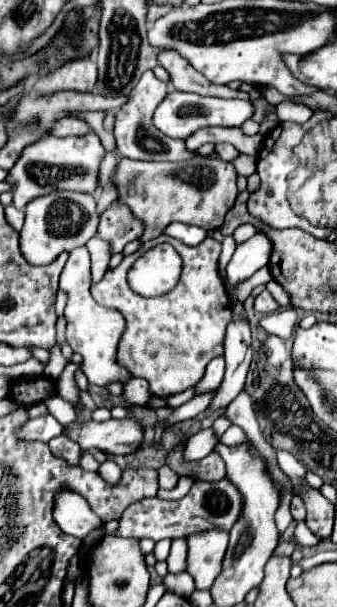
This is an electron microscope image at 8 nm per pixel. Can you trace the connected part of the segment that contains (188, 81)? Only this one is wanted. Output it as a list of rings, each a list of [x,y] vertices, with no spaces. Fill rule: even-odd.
[[[159,53],[159,63],[167,69],[171,77],[171,85],[177,91],[191,91],[209,97],[249,99],[249,95],[239,89],[231,89],[227,85],[213,85],[211,81],[205,81],[205,77],[201,77],[183,57],[177,57],[177,53]]]

